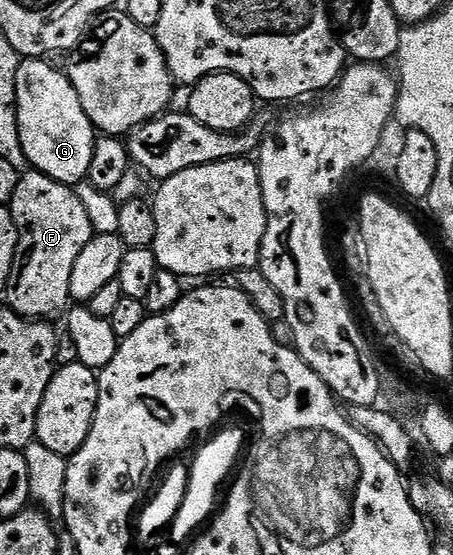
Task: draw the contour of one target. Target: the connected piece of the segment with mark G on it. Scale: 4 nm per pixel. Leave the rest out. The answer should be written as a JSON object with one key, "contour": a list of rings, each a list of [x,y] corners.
{"contour":[[[25,59],[17,69],[17,144],[36,172],[77,187],[88,178],[98,134],[87,119],[87,111],[83,111],[83,103],[79,103],[68,72],[60,73],[49,63],[45,59]]]}

